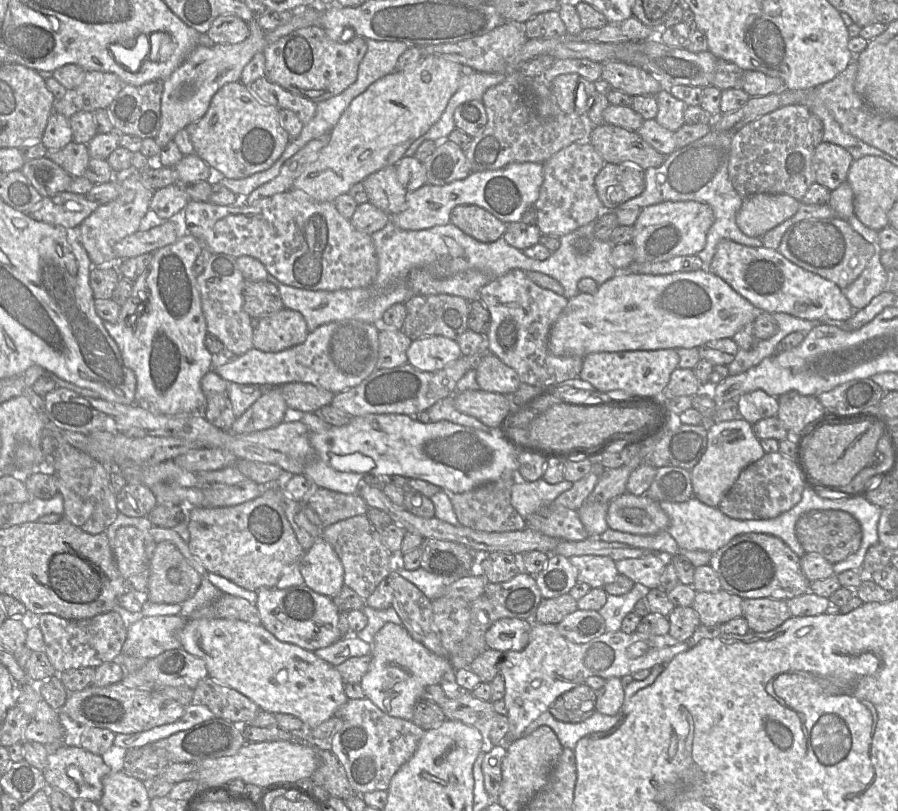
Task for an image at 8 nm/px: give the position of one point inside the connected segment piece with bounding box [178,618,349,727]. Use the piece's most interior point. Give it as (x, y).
(280, 677)

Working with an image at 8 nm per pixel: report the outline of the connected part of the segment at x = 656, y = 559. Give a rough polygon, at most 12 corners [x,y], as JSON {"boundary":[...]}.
{"boundary":[[648,554],[616,561],[619,574],[658,588],[666,557]]}

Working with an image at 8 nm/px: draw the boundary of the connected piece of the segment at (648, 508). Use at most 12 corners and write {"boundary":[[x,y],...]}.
{"boundary":[[646,494],[611,500],[608,527],[632,534],[667,530],[669,518]]}

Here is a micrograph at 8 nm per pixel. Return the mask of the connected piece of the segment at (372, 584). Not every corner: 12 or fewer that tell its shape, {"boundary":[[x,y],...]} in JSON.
{"boundary":[[367,515],[331,524],[322,537],[344,585],[367,599],[395,570]]}

